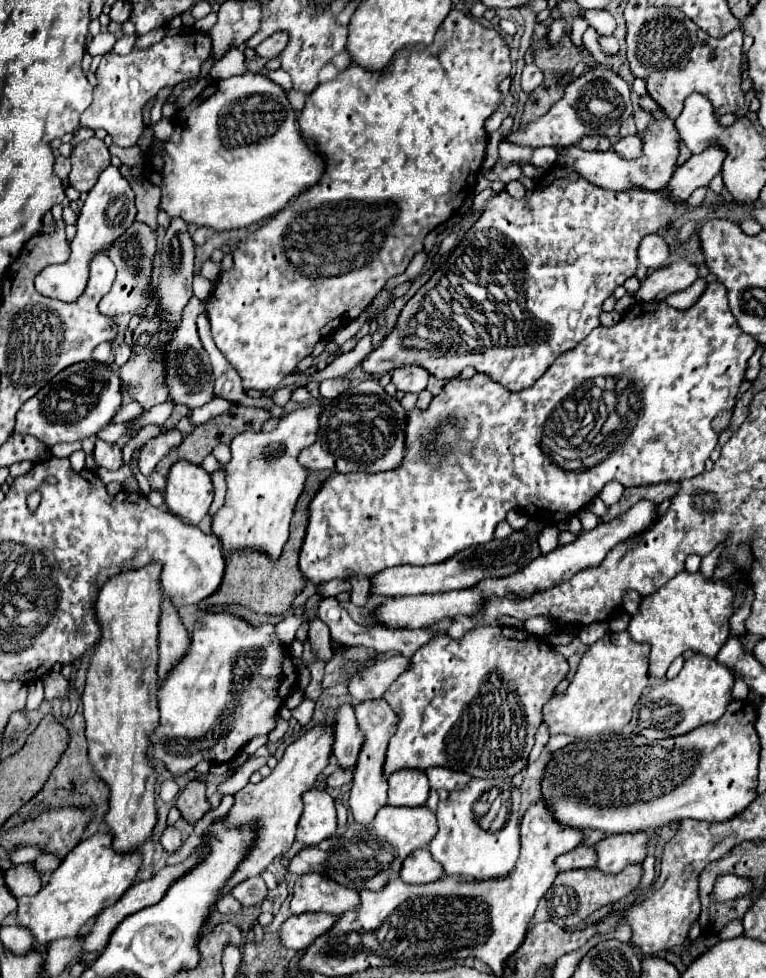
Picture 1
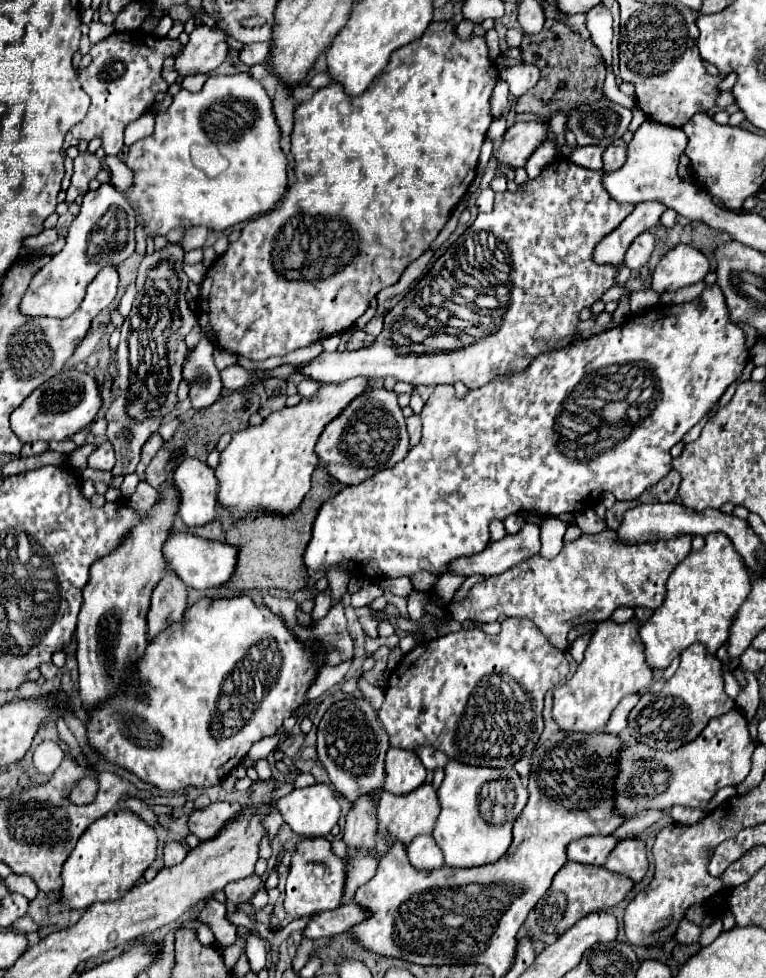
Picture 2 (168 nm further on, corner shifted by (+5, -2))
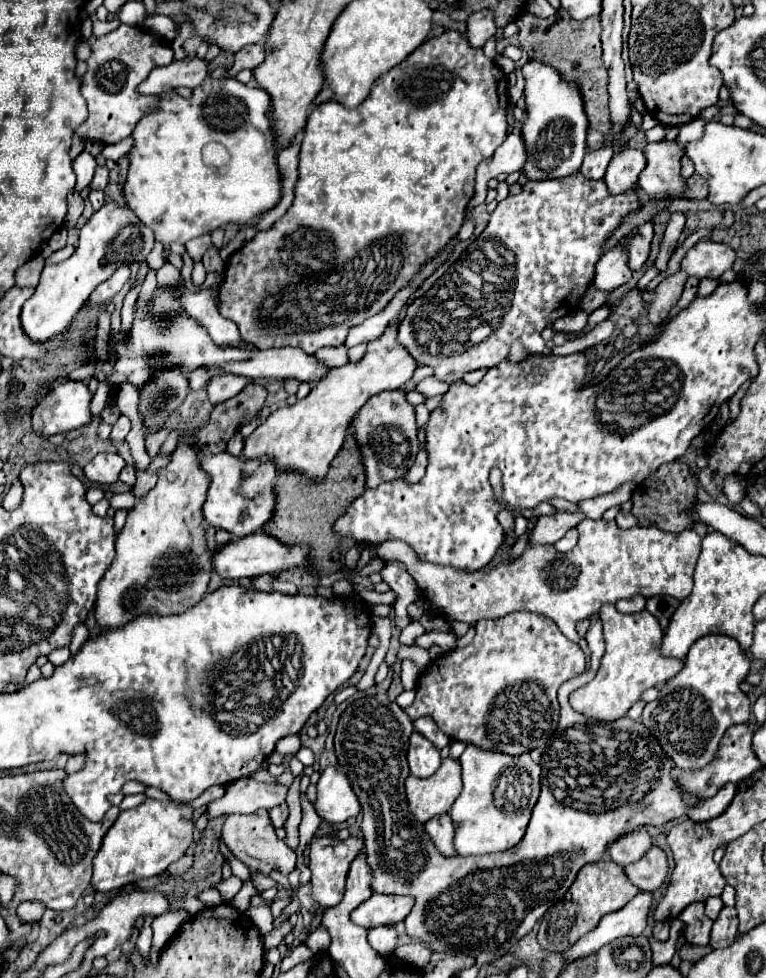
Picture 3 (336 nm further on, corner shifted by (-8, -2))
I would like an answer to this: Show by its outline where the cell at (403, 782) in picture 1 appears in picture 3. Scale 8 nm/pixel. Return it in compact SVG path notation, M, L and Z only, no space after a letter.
M417 731L411 735L411 745L409 745L407 761L409 761L411 775L417 777L417 779L425 779L425 777L433 775L439 769L439 765L441 765L439 751L433 747L433 743L429 743Z

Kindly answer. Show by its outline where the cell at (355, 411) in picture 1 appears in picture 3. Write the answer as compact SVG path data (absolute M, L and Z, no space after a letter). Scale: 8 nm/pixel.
M399 389L385 391L369 399L369 403L361 407L361 411L349 423L347 433L351 433L357 439L369 489L379 487L385 481L403 477L409 471L409 467L415 463L417 449L419 449L415 411L413 405L407 403L405 393Z

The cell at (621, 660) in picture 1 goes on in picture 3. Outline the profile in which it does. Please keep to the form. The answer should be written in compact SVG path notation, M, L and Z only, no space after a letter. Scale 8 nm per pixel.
M605 605L601 607L599 617L603 621L605 637L605 655L601 659L601 667L593 681L569 695L569 703L585 717L597 721L617 721L627 715L629 707L639 701L645 689L657 687L675 677L681 671L683 661L663 657L659 653L663 631L659 627L659 621L649 611L625 615L619 613L615 605Z

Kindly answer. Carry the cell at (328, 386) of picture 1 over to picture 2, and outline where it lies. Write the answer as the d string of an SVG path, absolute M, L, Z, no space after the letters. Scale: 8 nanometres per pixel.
M304 379L304 381L298 383L298 395L302 395L302 397L312 397L312 395L318 391L320 385L322 385L322 383L318 383L318 381Z

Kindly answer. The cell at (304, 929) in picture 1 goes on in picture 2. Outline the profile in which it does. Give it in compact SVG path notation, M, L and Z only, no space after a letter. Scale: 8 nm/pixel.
M346 903L338 909L314 915L310 925L304 929L304 935L310 939L340 935L352 929L356 923L362 923L362 919L368 919L368 911L364 911L364 907L356 903Z

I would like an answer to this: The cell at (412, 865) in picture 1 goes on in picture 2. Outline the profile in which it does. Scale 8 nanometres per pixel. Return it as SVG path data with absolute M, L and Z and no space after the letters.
M418 835L408 845L408 859L416 869L438 869L444 865L442 851L436 847L432 835Z

